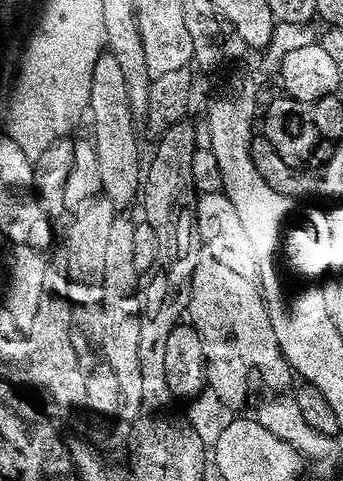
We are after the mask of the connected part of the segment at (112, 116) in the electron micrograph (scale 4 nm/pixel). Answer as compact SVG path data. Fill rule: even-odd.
M110 55L99 58L94 68L93 87L91 88L91 107L89 121L95 128L93 144L97 151L97 163L101 166L101 187L103 193L116 210L123 211L126 205L136 204L141 193L144 162L139 162L139 137L135 134L137 114L131 107L129 87L125 87L125 71L121 71L121 63Z

